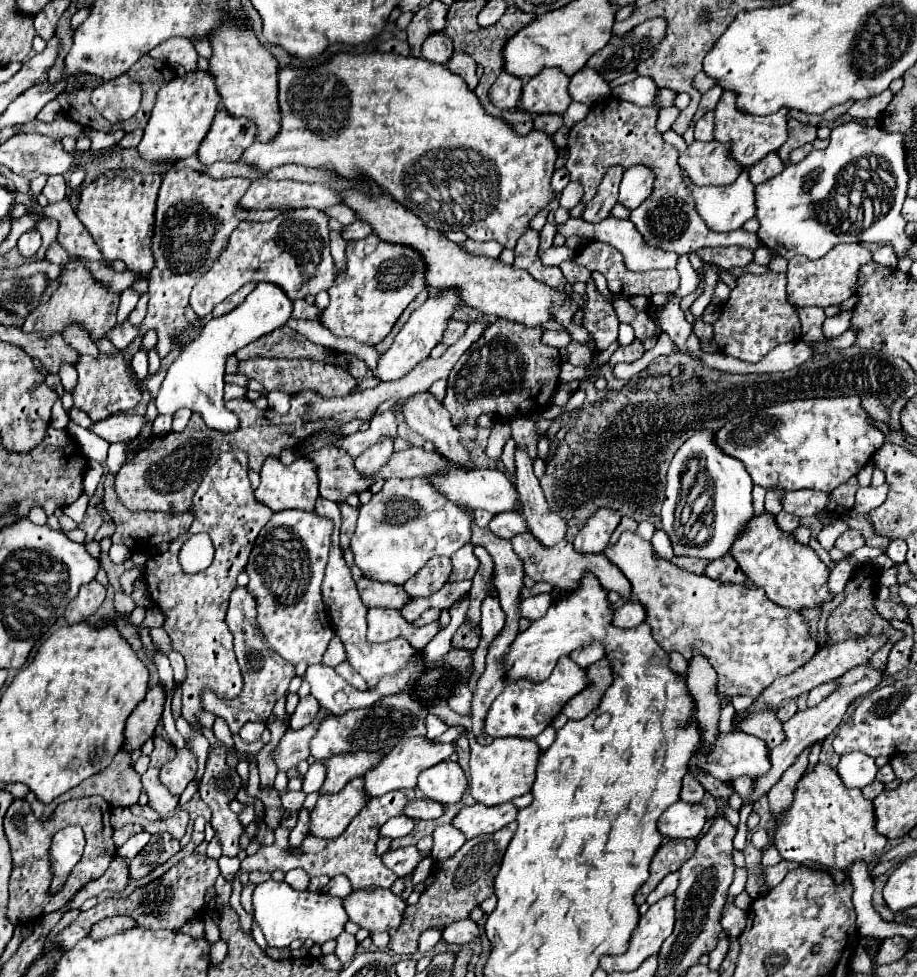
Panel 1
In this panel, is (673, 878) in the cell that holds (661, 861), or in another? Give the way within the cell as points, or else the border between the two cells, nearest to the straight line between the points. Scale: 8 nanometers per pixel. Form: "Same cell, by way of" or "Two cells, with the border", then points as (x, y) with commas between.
Two cells, with the border (646, 902), (649, 893), (652, 893), (657, 888), (657, 885), (659, 885), (659, 883), (667, 875), (669, 875), (669, 873), (678, 871)

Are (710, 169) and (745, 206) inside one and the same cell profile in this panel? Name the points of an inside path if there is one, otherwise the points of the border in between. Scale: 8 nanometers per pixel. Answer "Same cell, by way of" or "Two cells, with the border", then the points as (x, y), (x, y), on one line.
Two cells, with the border (680, 168), (685, 169), (695, 185), (700, 186), (731, 185), (745, 169)

